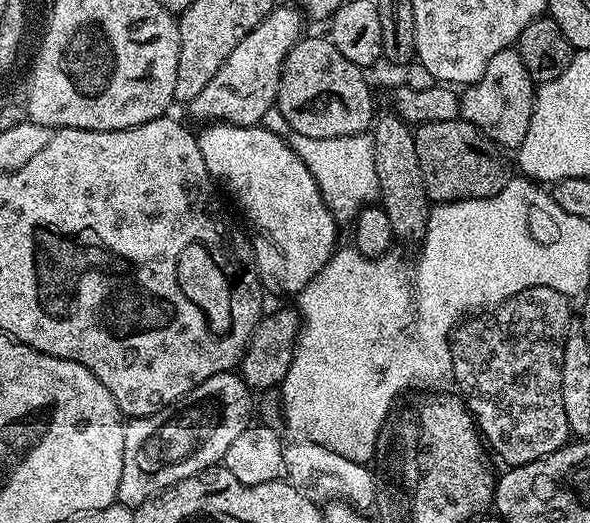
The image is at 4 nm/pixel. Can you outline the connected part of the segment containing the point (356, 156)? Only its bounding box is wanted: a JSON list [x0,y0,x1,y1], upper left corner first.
[288,133,378,223]

